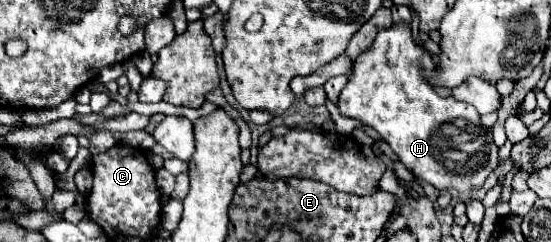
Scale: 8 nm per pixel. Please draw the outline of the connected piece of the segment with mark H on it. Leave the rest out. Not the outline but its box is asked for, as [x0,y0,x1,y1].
[339,22,497,192]

